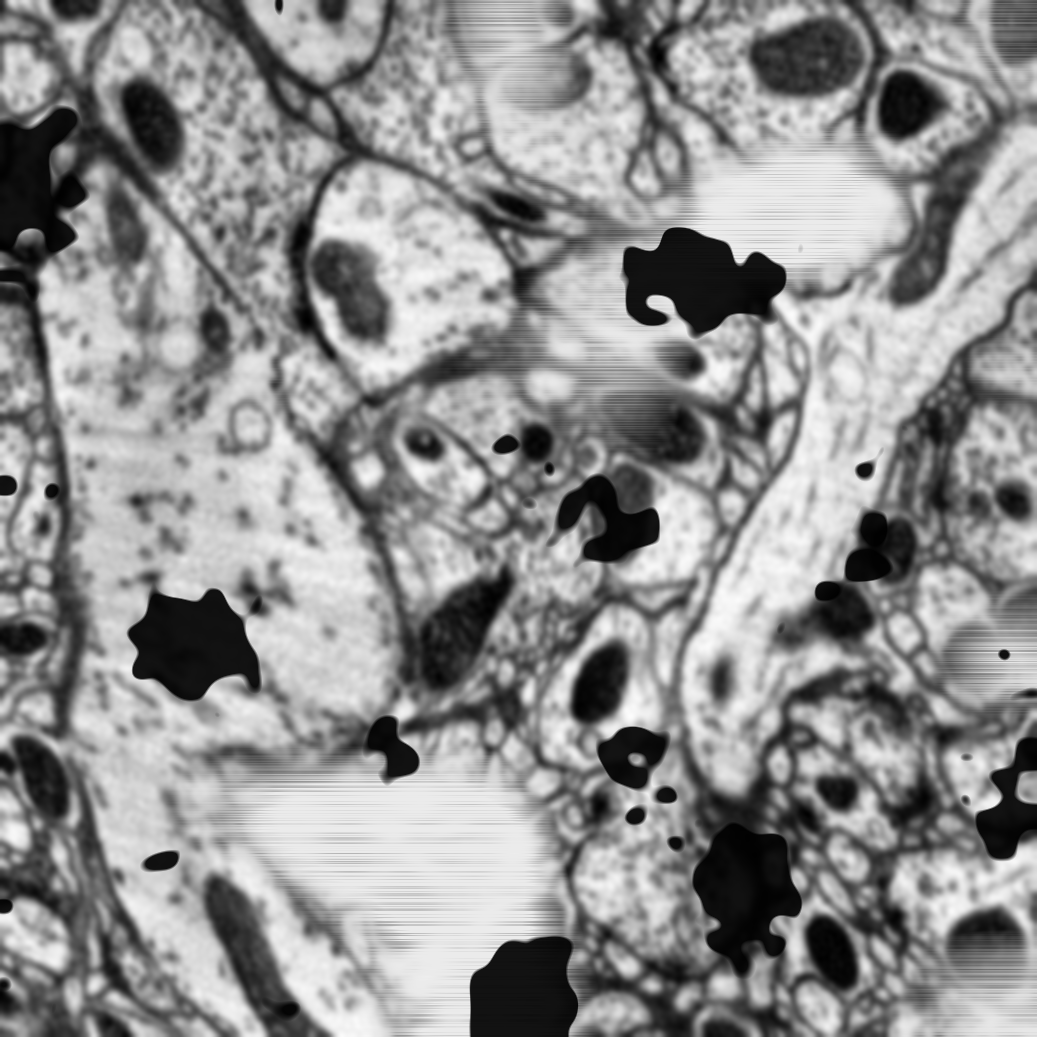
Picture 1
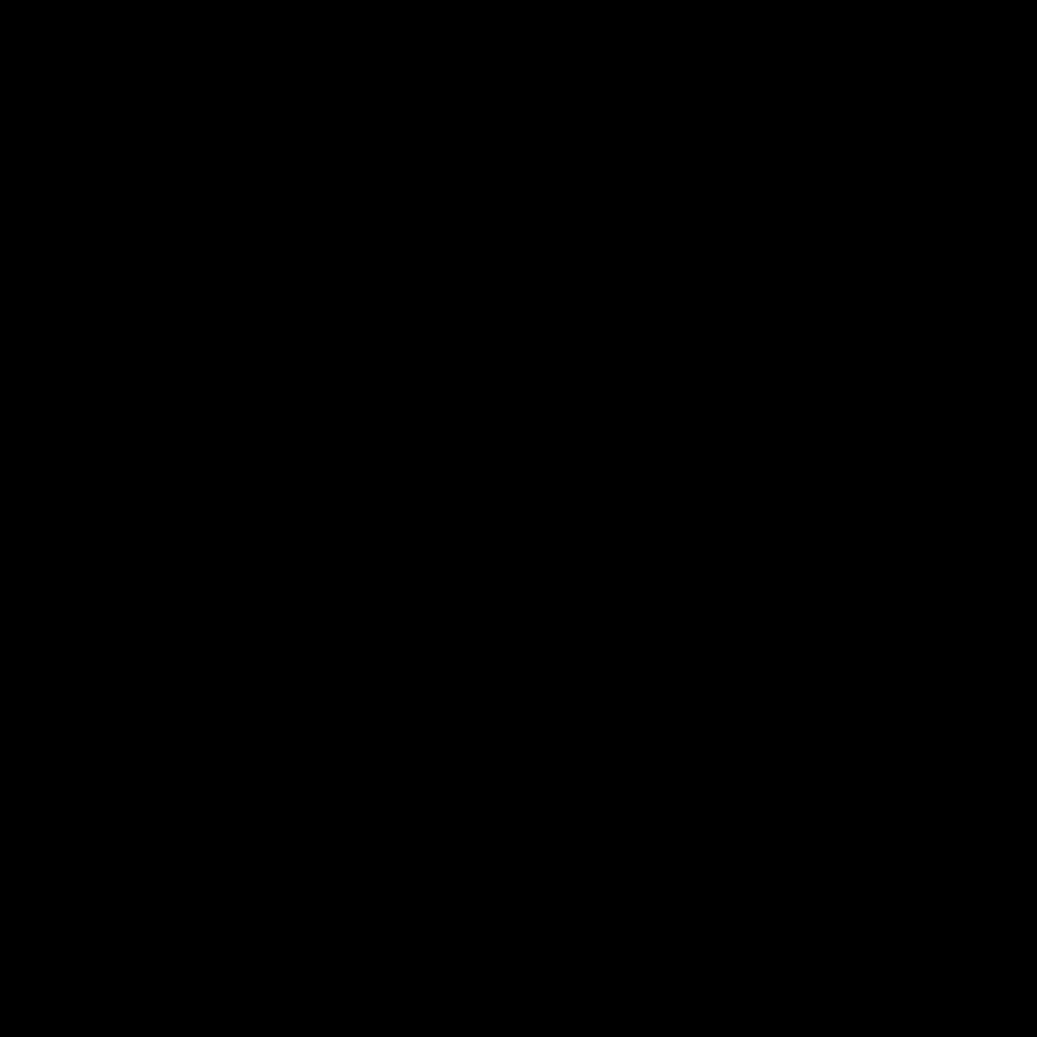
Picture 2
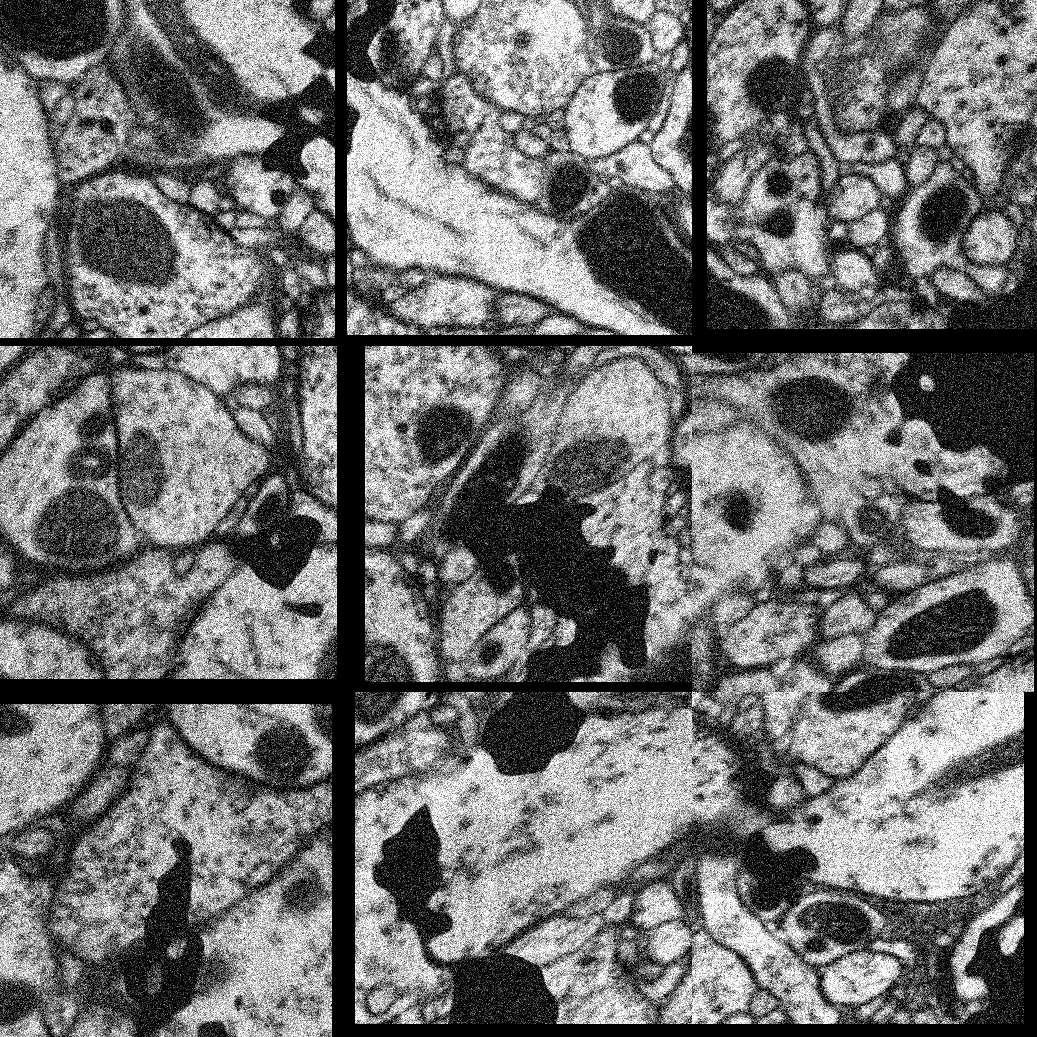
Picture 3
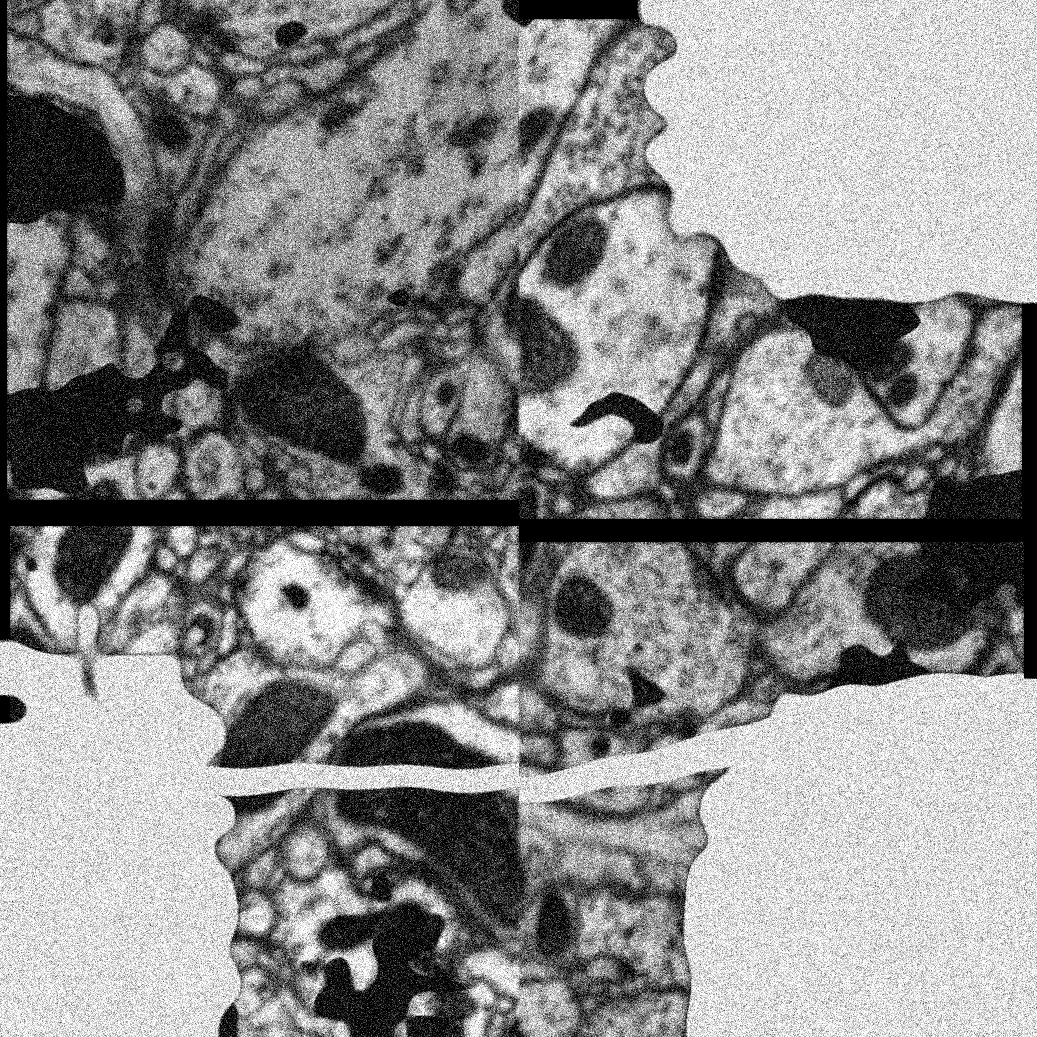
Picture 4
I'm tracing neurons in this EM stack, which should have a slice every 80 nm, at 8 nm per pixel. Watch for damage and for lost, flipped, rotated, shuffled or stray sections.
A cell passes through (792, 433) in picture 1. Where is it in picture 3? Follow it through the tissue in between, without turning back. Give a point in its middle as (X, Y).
(512, 309)

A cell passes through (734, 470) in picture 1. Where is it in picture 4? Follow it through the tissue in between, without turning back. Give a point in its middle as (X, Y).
(516, 704)

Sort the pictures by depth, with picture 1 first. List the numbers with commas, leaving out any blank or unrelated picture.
1, 3, 4

